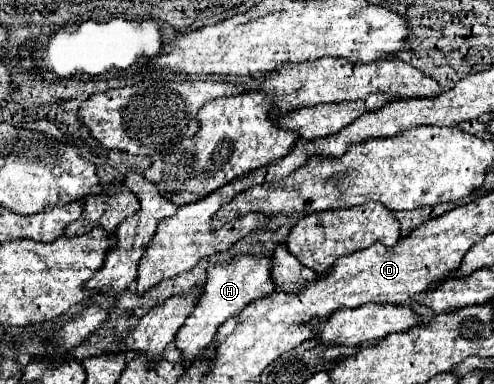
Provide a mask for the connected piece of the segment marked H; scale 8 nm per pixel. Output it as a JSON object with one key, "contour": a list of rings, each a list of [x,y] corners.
{"contour":[[[242,254],[234,256],[230,262],[216,264],[206,270],[206,286],[204,292],[194,308],[194,312],[186,318],[186,322],[176,332],[176,348],[182,352],[182,360],[192,364],[198,358],[212,358],[216,354],[216,332],[232,316],[238,316],[250,302],[256,298],[266,298],[276,290],[272,282],[272,256],[256,256],[256,254]]]}

